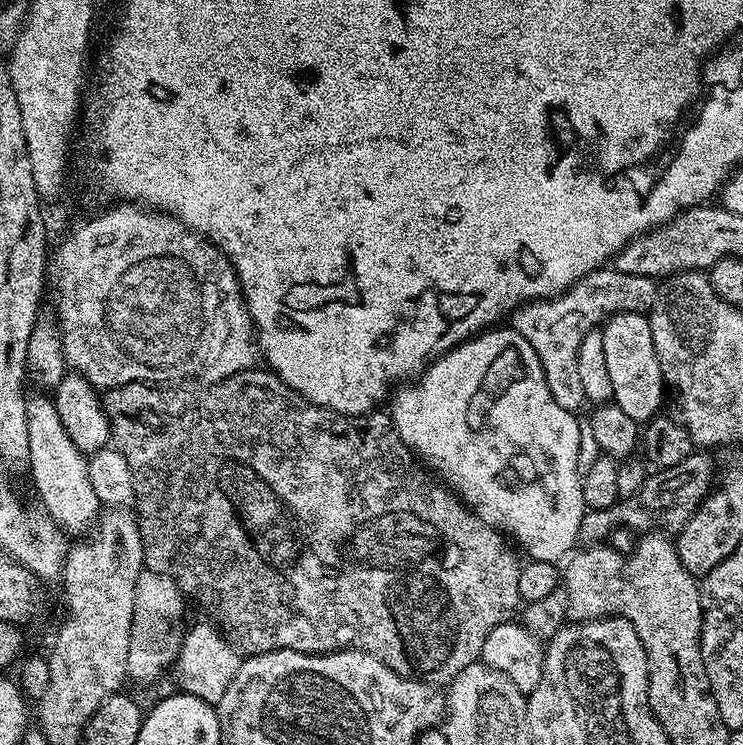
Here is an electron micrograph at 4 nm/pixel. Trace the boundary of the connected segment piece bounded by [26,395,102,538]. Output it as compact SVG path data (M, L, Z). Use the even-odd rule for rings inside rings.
M33 395L28 401L26 418L30 434L30 458L26 472L32 475L32 484L40 495L39 503L48 517L60 525L65 533L72 535L73 532L76 538L80 538L95 529L102 505L94 494L90 474L87 473L89 457L81 448L74 446L74 442L70 442L70 434L66 434L66 426L62 426L62 418L58 418L56 405L55 399L48 397L47 400L44 396Z

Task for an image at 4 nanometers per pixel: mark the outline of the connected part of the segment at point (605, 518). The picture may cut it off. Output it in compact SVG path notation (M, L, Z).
M704 450L695 451L676 466L649 473L634 497L620 499L608 508L585 511L580 527L580 540L586 544L601 543L611 537L615 528L629 528L635 532L683 528L710 491L710 479L716 472L711 456L711 453Z

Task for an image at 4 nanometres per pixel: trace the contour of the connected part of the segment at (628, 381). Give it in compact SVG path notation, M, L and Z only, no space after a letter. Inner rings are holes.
M640 312L615 314L605 321L602 334L613 403L638 422L651 420L661 411L666 385L657 351L654 350L653 334L647 315Z

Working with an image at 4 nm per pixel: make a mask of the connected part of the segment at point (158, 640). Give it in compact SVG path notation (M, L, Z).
M143 571L136 587L136 609L132 619L132 637L128 655L128 680L148 684L156 680L164 671L173 667L181 646L181 637L172 629L172 623L180 616L184 604L181 593L174 590L168 577L157 572Z

